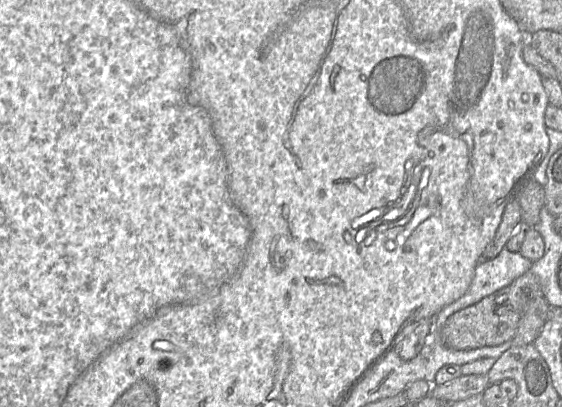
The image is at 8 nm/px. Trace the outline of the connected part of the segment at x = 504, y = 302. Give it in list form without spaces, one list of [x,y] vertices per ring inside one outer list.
[[[531,271],[525,272],[508,286],[483,298],[476,304],[463,308],[450,315],[444,323],[440,336],[443,344],[454,350],[472,350],[485,346],[498,346],[515,336],[519,323],[535,299],[544,297],[538,277]]]

